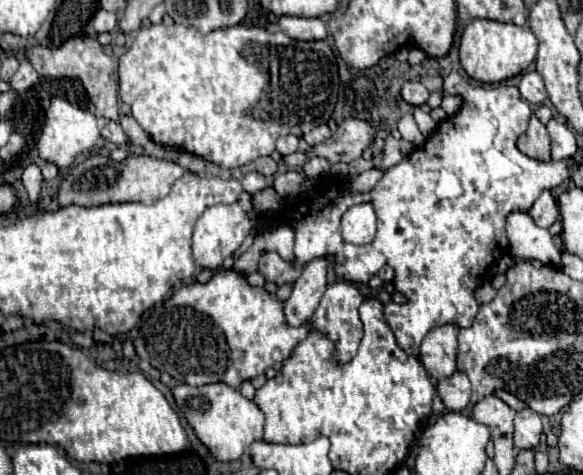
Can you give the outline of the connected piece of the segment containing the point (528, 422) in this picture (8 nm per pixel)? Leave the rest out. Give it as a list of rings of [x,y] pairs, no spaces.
[[[530,408],[518,410],[514,418],[514,446],[520,450],[530,450],[538,446],[540,434],[542,434],[540,416]]]

